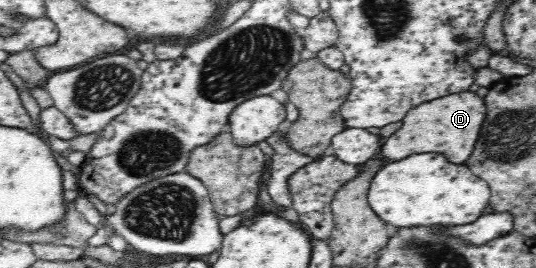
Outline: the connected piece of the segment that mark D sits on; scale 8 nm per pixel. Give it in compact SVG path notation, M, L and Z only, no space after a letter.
M471 90L459 95L441 97L431 103L423 103L411 109L411 113L407 113L401 121L401 127L395 131L395 135L383 141L380 155L388 161L393 161L405 159L413 153L445 153L449 161L463 163L475 149L485 117L487 117L485 99L481 99Z

